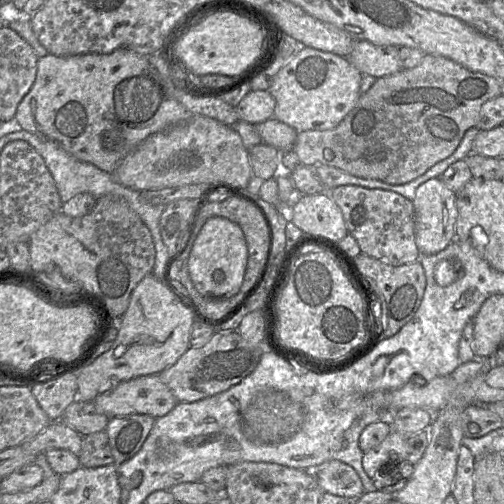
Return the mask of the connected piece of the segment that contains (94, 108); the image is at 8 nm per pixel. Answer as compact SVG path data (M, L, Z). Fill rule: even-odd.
M127 48L110 53L72 56L47 54L38 58L35 81L19 103L15 120L23 130L51 142L78 160L112 174L120 162L150 135L189 119L193 114L174 98L158 70L142 55Z

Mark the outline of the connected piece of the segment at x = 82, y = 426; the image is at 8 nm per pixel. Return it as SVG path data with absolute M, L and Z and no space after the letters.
M77 400L63 412L61 421L81 436L104 431L110 418L97 411L93 402Z

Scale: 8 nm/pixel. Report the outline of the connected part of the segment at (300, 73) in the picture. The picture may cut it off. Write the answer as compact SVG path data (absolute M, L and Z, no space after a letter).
M305 47L279 70L268 89L276 102L274 118L294 128L297 132L333 129L356 106L362 95L360 91L362 77L361 72L346 57Z

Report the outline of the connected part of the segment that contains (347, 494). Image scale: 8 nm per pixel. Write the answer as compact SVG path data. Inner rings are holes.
M339 460L325 462L312 470L324 493L355 500L364 493L362 482L356 471Z

